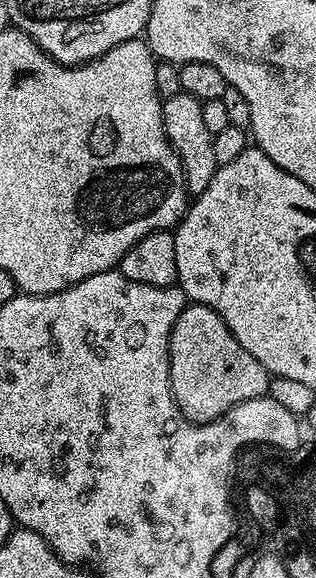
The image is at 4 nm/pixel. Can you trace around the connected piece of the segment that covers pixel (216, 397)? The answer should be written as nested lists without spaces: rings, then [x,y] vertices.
[[[189,303],[178,314],[168,343],[170,386],[182,415],[191,424],[209,424],[224,416],[234,406],[268,395],[270,373],[254,354],[246,354],[230,334],[226,322],[201,304]]]

